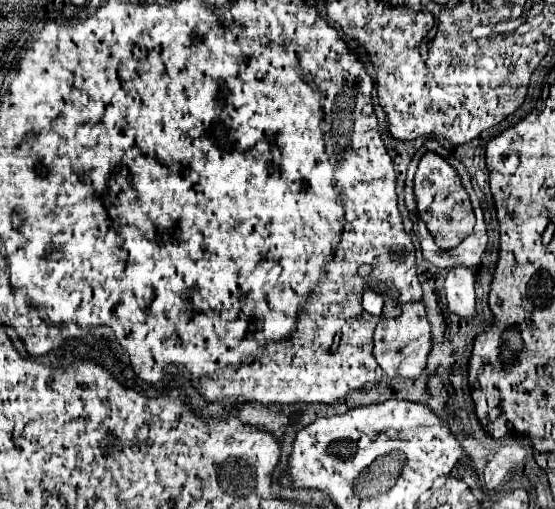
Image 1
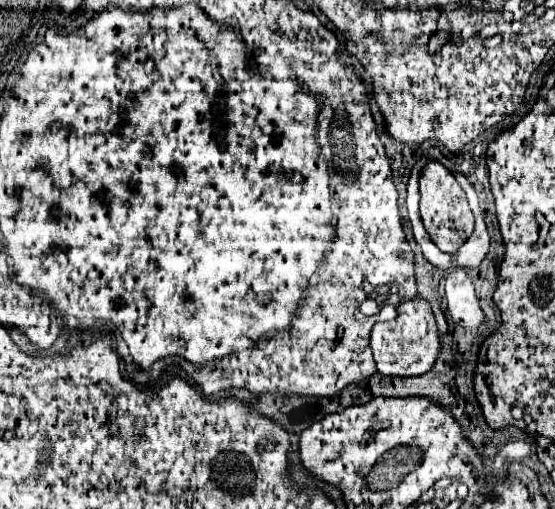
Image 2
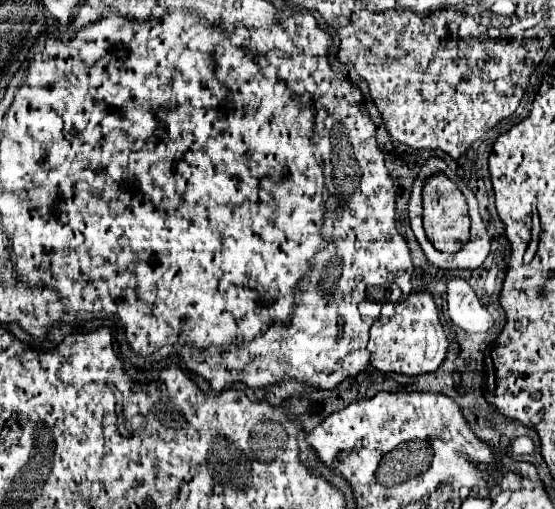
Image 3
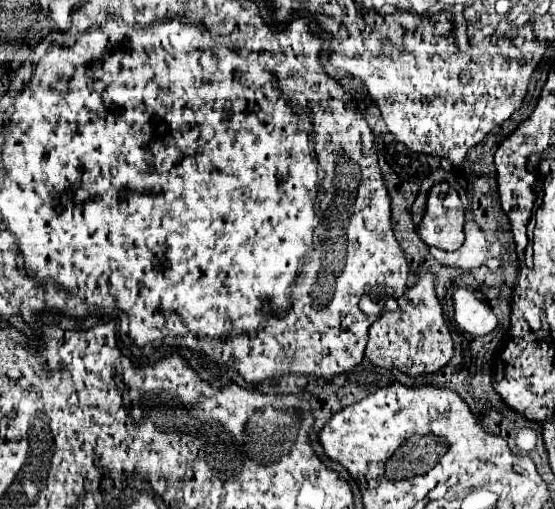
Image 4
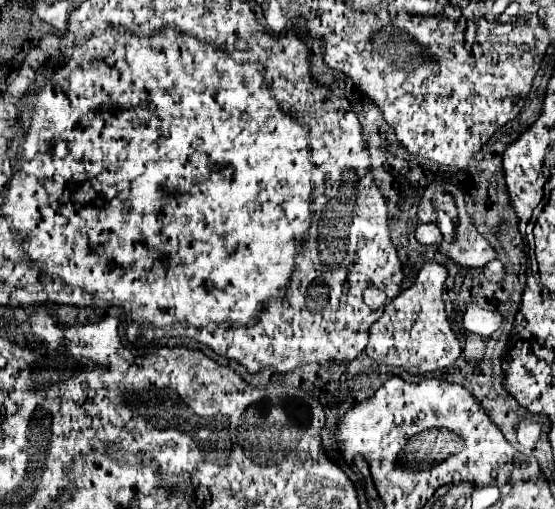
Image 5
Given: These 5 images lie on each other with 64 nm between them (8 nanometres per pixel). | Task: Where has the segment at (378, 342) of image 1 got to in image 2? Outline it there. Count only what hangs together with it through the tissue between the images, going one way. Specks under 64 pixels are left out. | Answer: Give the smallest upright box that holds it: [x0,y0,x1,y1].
[370,298,440,376]

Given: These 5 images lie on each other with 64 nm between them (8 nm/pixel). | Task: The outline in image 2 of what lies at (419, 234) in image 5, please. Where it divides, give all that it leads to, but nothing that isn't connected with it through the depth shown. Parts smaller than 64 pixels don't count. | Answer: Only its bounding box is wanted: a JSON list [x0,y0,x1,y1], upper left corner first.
[420,160,474,252]

